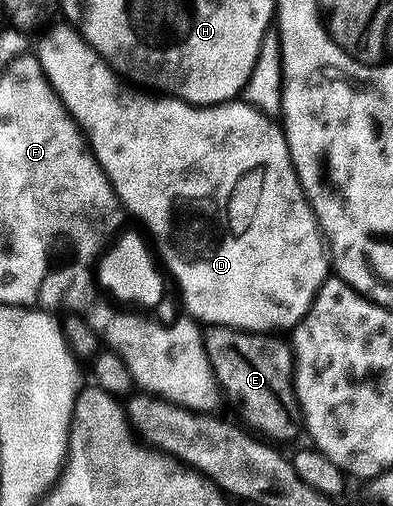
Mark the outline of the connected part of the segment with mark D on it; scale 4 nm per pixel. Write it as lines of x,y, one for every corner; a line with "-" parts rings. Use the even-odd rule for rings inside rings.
69,23
57,24
50,24
40,34
40,36
42,35
41,42
38,43
37,50
35,50
37,62
41,64
45,78
52,83
53,90
57,92
61,102
65,104
66,111
80,125
82,133
85,134
85,140
89,142
89,148
97,156
97,162
103,167
103,171
113,185
122,206
128,212
130,209
149,228
149,233
153,236
153,239
151,238
152,244
155,249
155,244
157,244
158,250
156,249
156,252
159,257
159,252
161,252
168,276
173,276
177,280
178,287
181,288
181,297
185,300
190,315
193,316
190,318
196,319
206,326
229,325
233,329
247,329
250,333
272,334
274,331
281,331
277,329
292,330
293,326
299,324
307,315
319,287
324,283
326,277
330,276
331,261
327,256
327,242
321,228
317,226
313,208
309,206
309,201
305,198
305,192
301,189
297,178
297,172
291,159
291,151
287,147
284,128
274,118
260,113
251,105
246,105
241,99
227,101
224,105
188,105
187,102
178,101
175,97
154,95
152,92
142,91
140,88
126,83
118,74
114,73
112,67
105,62
105,58
100,57
85,42
80,28

